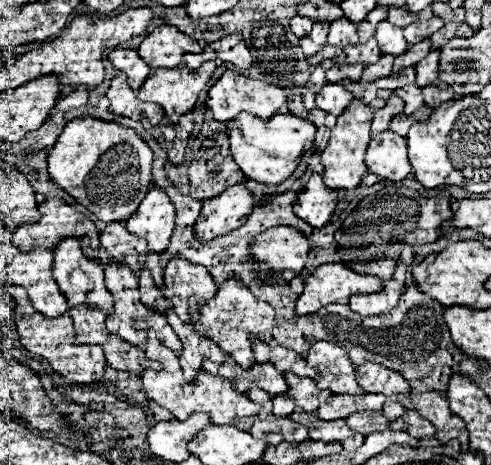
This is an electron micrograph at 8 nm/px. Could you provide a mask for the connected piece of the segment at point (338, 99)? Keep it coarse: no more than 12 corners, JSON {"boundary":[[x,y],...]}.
{"boundary":[[324,84],[316,106],[340,116],[352,94],[342,84]]}

